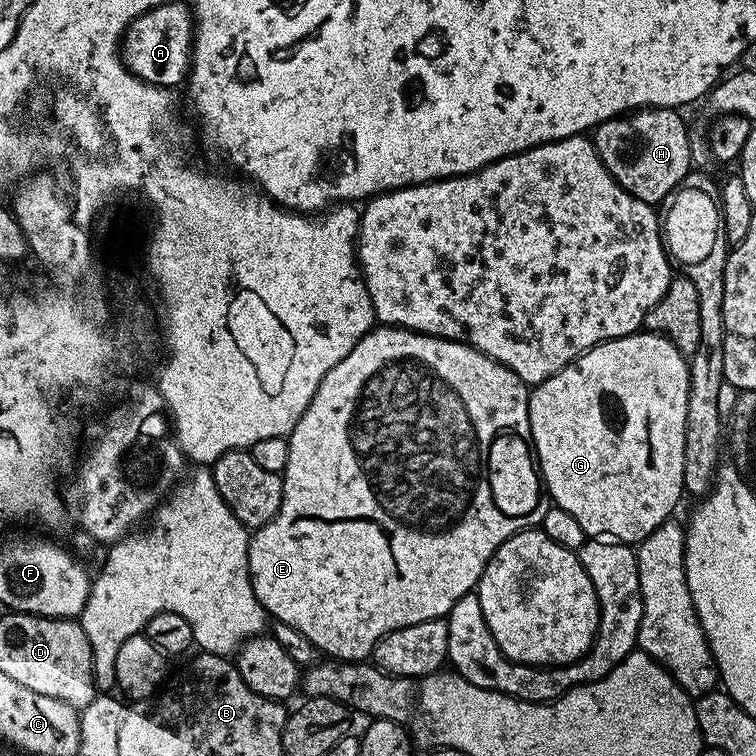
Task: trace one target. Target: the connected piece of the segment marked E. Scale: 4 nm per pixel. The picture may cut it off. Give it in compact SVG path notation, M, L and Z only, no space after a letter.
M395 326L373 327L372 331L361 338L358 346L354 346L354 350L350 350L350 354L346 354L346 358L342 358L342 362L338 362L338 366L334 366L334 370L330 370L324 375L318 390L314 390L314 398L310 398L310 406L306 406L302 418L298 418L294 430L286 437L290 446L290 458L287 460L282 473L284 489L282 490L282 500L278 506L278 512L268 522L263 524L261 528L255 529L251 533L248 542L250 582L254 586L254 594L264 608L265 613L273 621L285 623L287 626L293 627L298 634L304 635L317 651L325 657L333 660L350 660L353 662L367 661L371 657L372 651L375 650L377 642L394 630L402 630L402 626L414 626L414 622L430 622L431 620L447 617L450 609L463 596L469 595L475 589L476 583L482 578L482 570L486 570L486 562L490 562L494 550L498 550L498 546L502 546L502 542L506 542L506 538L510 538L515 532L522 532L525 528L539 526L546 514L546 510L550 506L548 489L545 488L544 482L540 478L540 466L536 462L536 453L532 450L530 414L528 413L529 395L529 385L524 384L518 378L518 374L514 374L514 370L502 366L494 358L474 350L468 344L463 344L457 340L438 338L437 336L427 336L421 332L411 332L408 328L397 328Z

